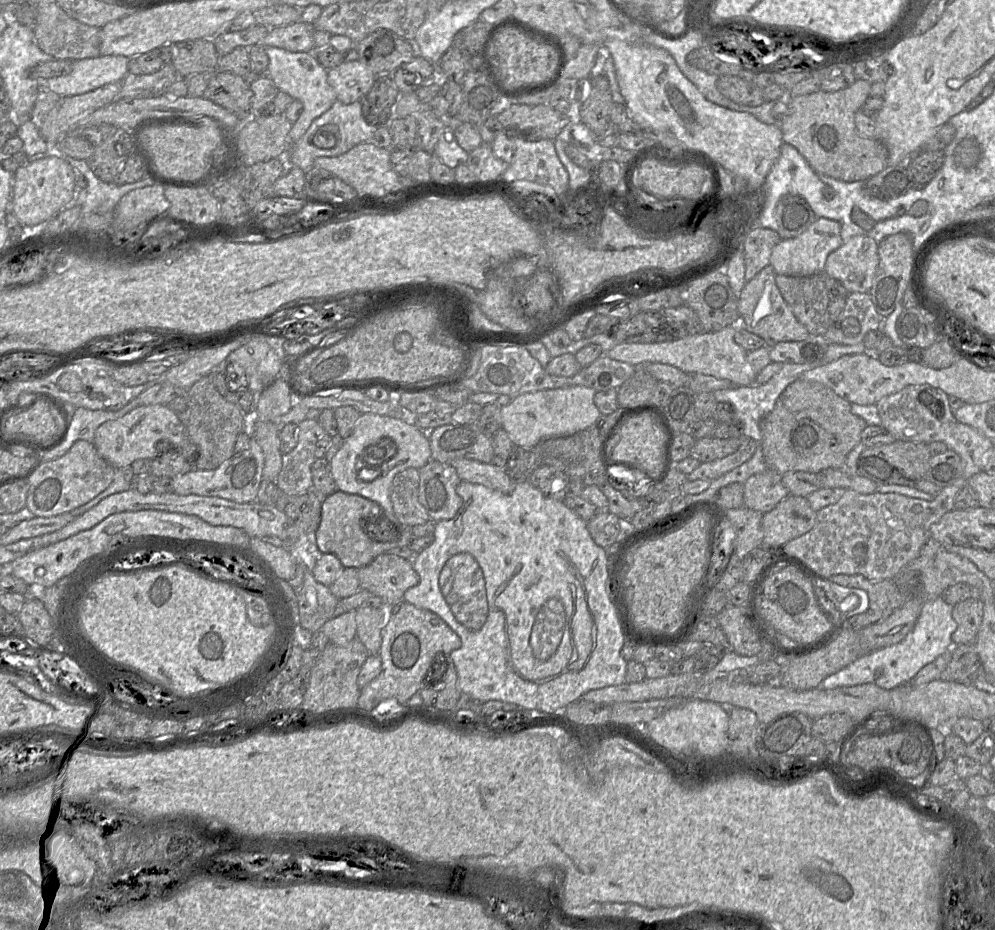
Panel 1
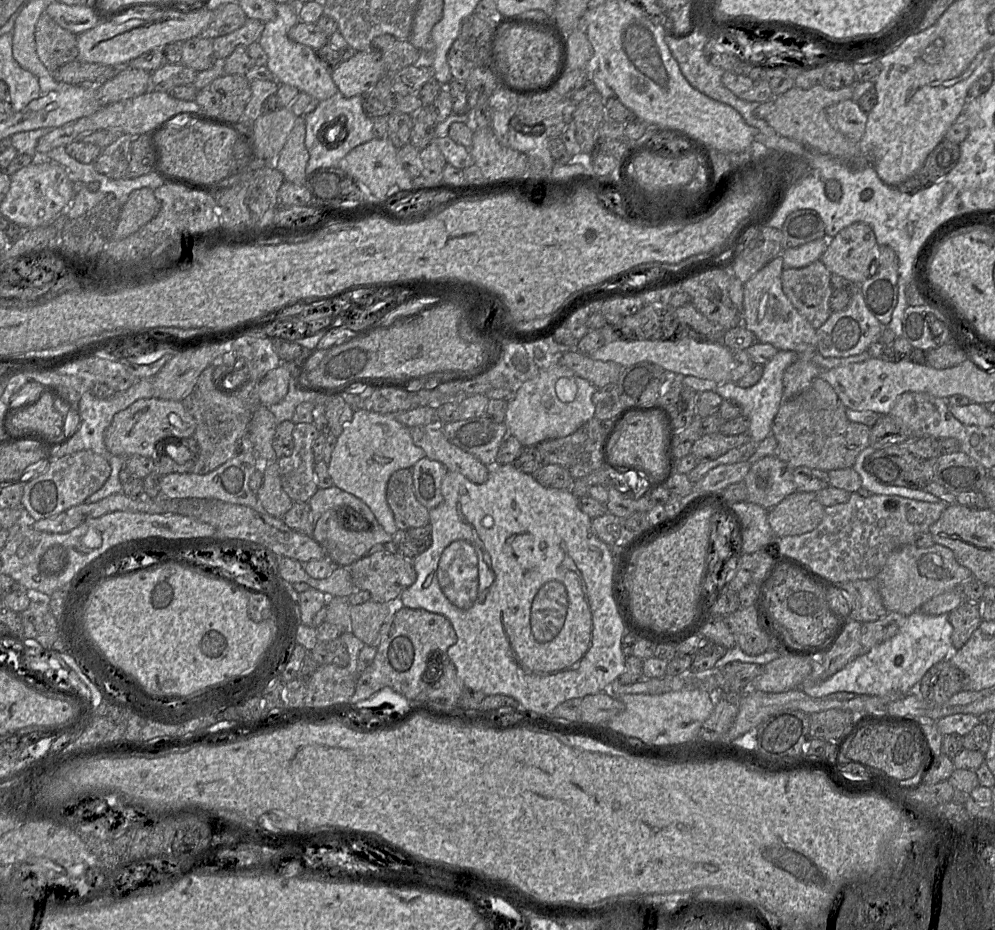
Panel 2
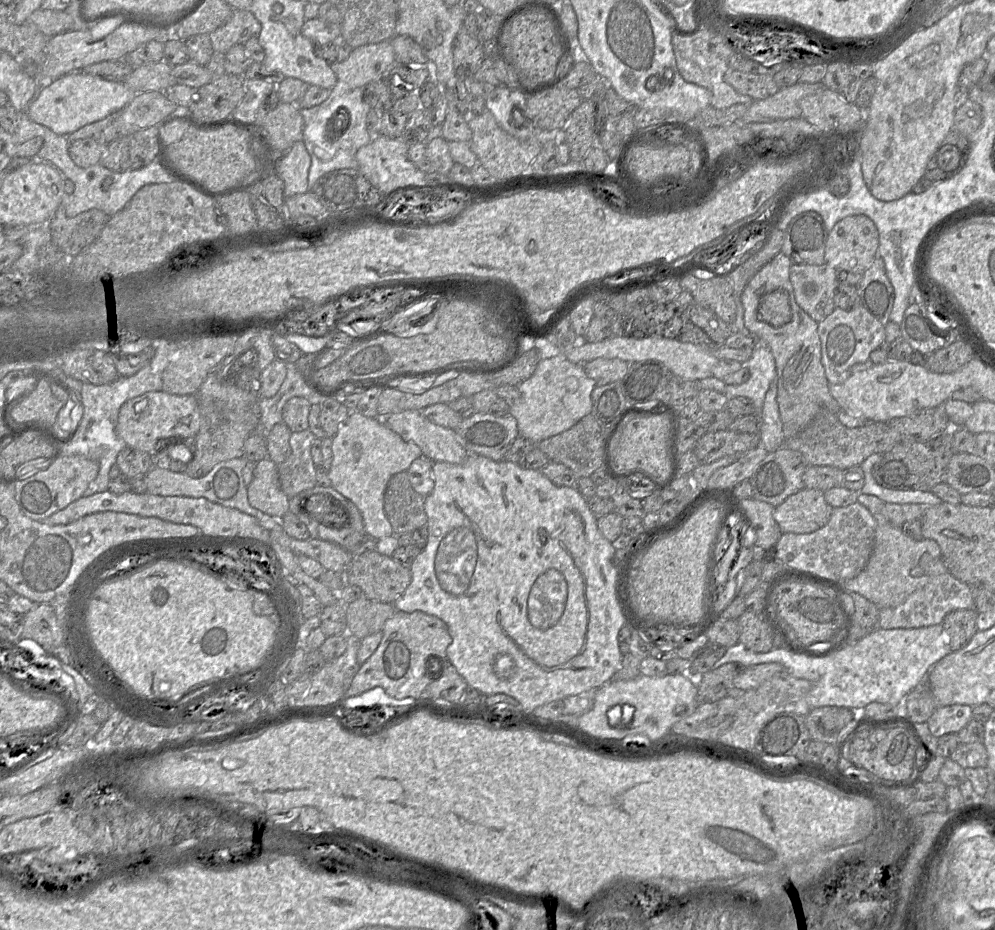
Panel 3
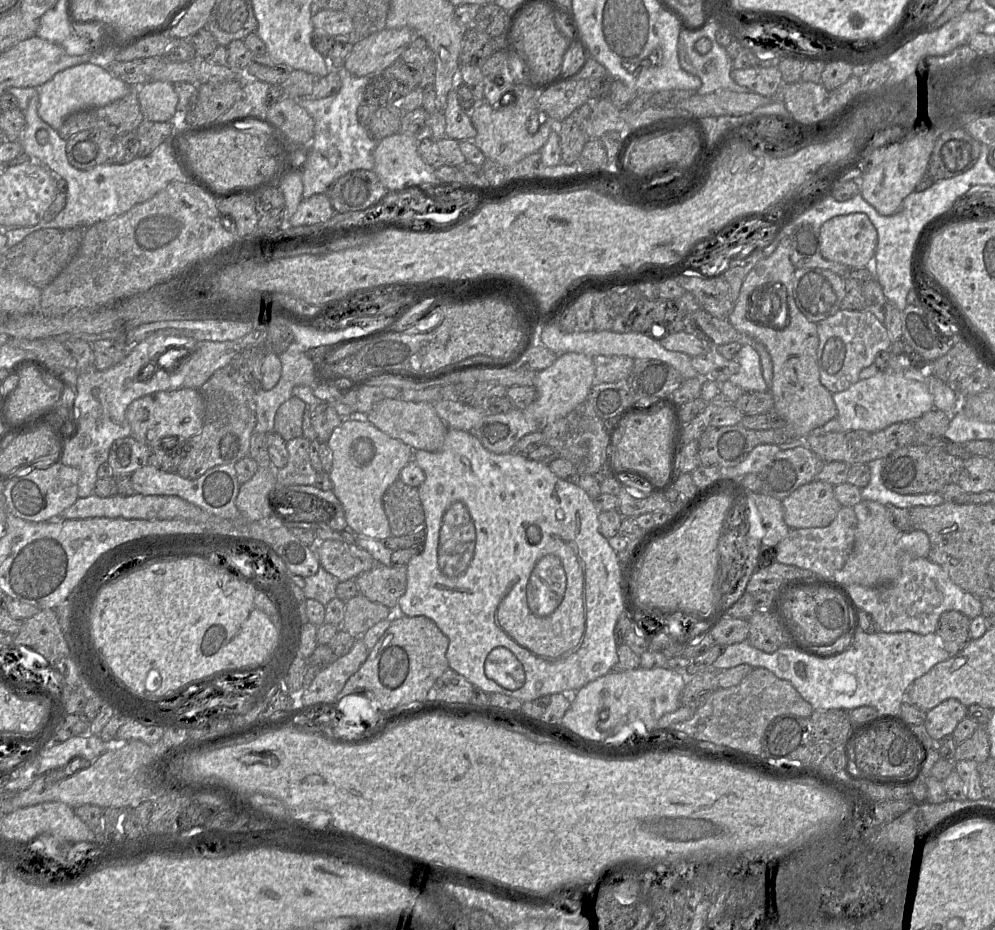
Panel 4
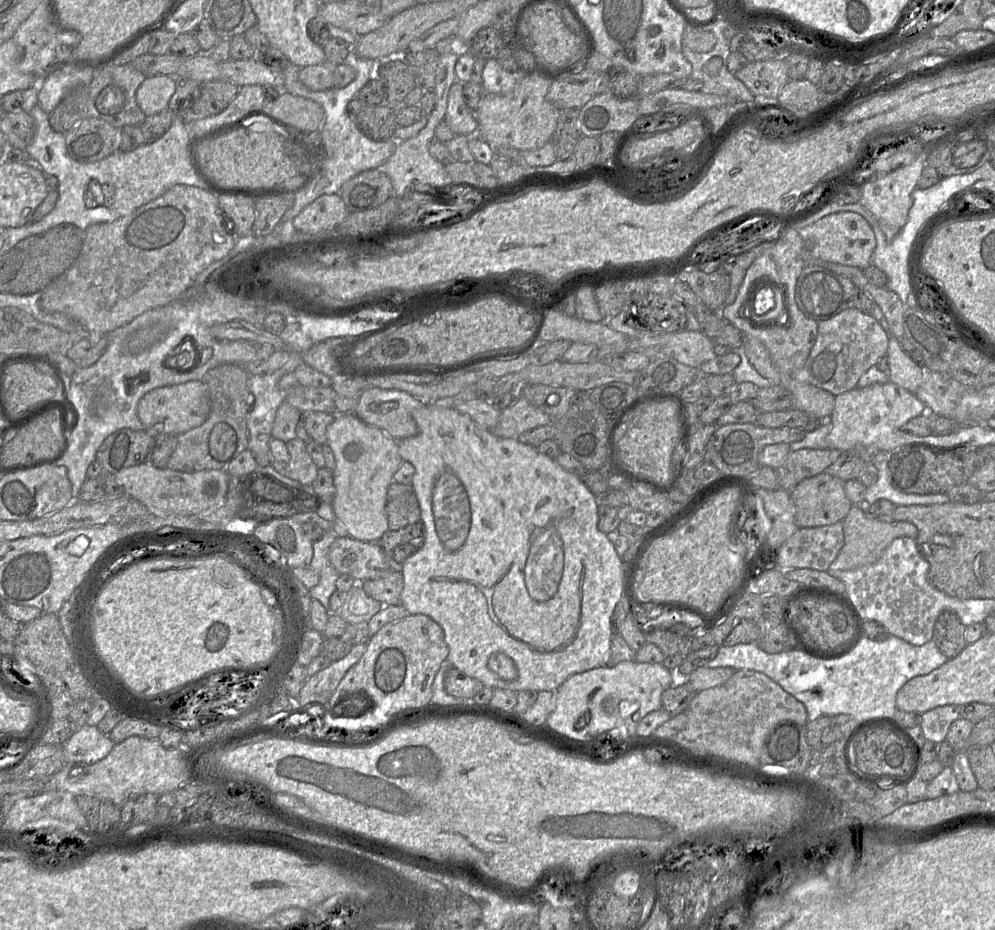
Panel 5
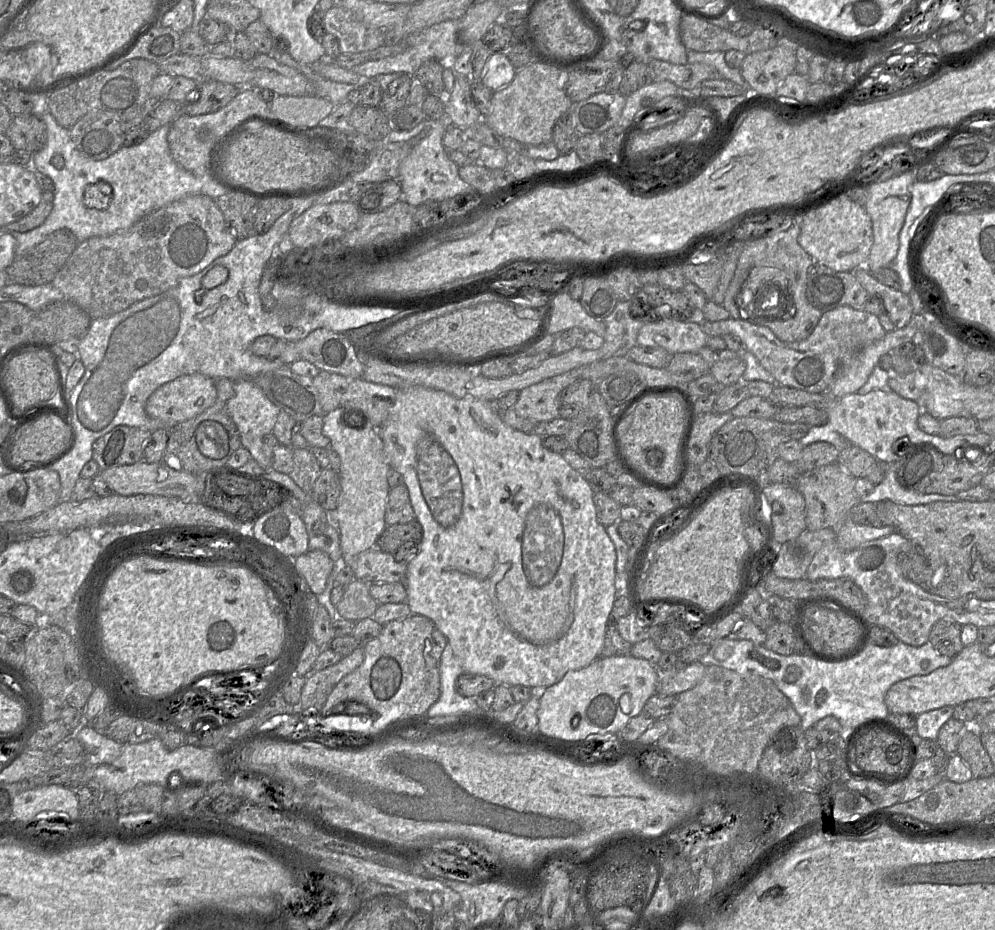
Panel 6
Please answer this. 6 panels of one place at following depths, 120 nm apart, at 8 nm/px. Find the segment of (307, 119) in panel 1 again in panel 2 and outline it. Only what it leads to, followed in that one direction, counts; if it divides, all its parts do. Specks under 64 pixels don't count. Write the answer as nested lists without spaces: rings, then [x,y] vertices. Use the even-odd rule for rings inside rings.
[[[276,3],[276,16],[265,23],[259,39],[259,44],[268,55],[266,67],[274,74],[279,84],[294,86],[300,92],[305,92],[319,101],[326,100],[338,92],[338,87],[332,79],[331,69],[320,60],[316,50],[289,38],[289,30],[299,21],[298,5]],[[298,117],[287,141],[276,157],[274,166],[283,174],[284,180],[304,185],[309,152],[305,146],[306,125],[304,117]]]

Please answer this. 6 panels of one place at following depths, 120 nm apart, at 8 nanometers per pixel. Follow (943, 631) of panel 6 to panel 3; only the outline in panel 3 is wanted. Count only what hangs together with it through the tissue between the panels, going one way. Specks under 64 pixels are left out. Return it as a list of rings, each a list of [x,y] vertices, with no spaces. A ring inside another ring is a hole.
[[[975,608],[954,610],[948,613],[941,625],[950,645],[951,651],[958,651],[968,644],[977,629],[978,612]]]

